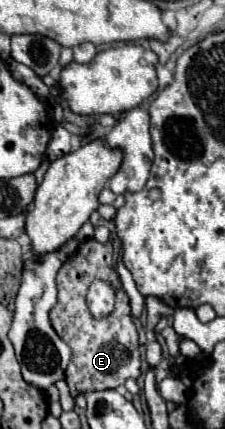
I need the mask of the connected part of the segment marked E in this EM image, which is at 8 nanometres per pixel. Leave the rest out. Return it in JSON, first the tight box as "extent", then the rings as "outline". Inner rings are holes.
{"extent":[49,238,141,396],"outline":[[[95,238],[81,242],[77,252],[61,266],[57,274],[57,290],[59,290],[59,300],[51,308],[49,318],[59,338],[67,342],[69,348],[73,350],[73,358],[65,372],[71,396],[91,390],[117,388],[127,378],[137,378],[141,374],[137,328],[129,312],[129,298],[121,286],[119,274],[113,268],[113,244],[111,242],[101,244]],[[93,280],[105,280],[115,290],[115,308],[109,316],[101,320],[95,320],[85,304],[85,294]]]}

